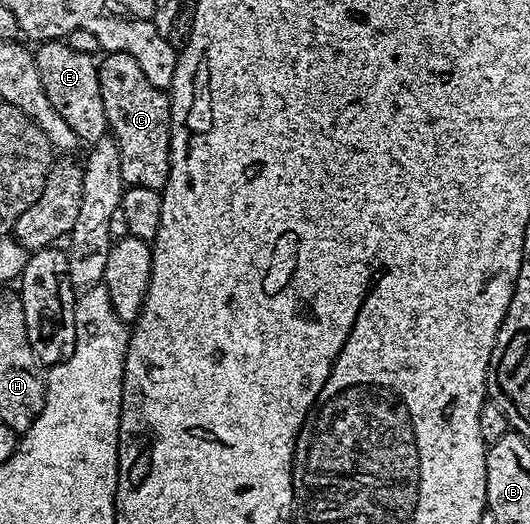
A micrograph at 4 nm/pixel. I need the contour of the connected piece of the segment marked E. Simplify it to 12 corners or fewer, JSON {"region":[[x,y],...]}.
{"region":[[40,42],[49,104],[80,143],[108,133],[96,59]]}

